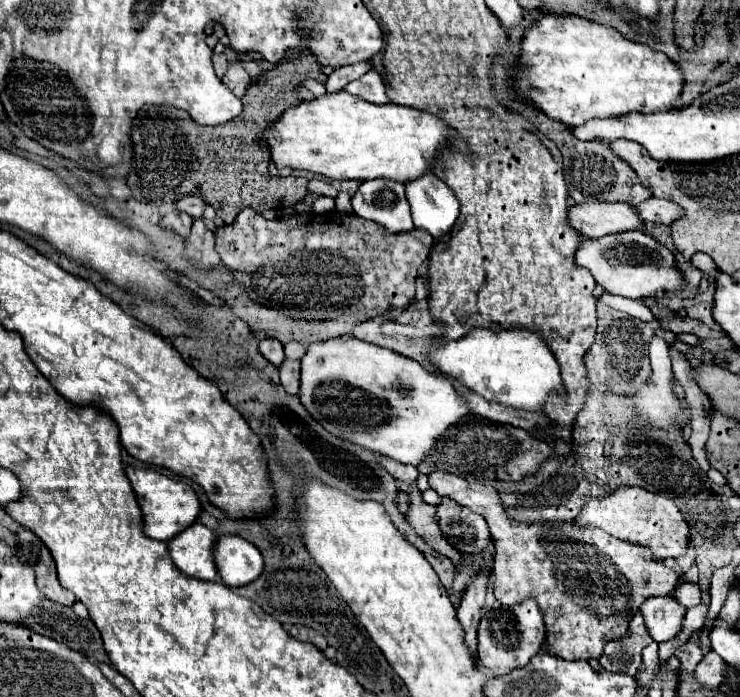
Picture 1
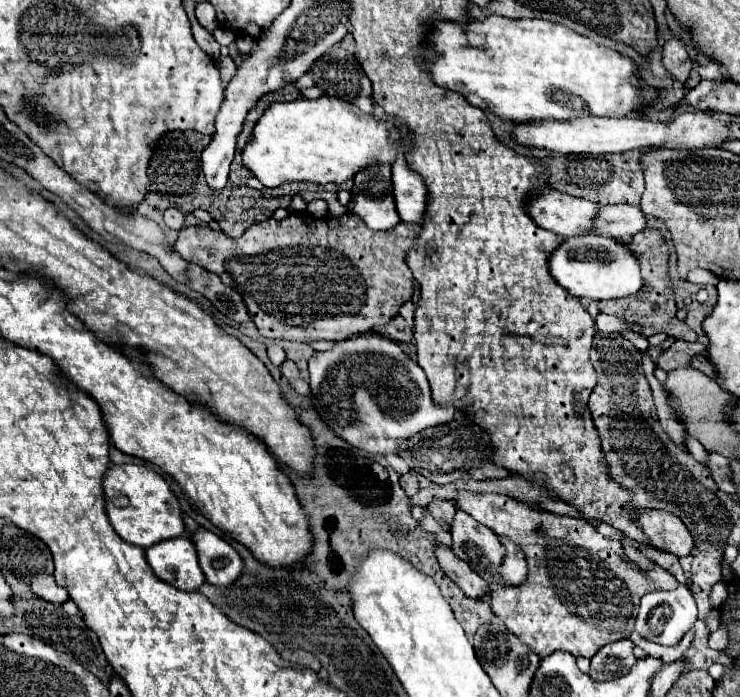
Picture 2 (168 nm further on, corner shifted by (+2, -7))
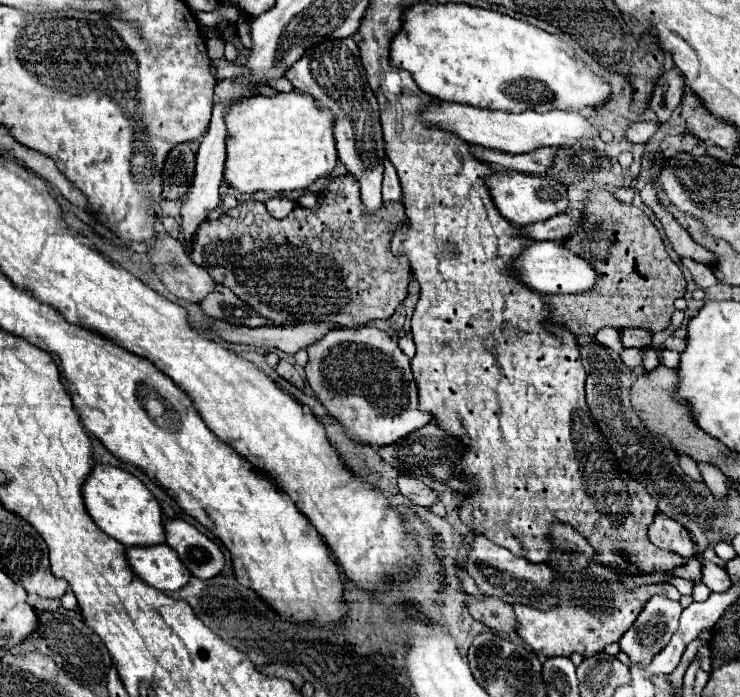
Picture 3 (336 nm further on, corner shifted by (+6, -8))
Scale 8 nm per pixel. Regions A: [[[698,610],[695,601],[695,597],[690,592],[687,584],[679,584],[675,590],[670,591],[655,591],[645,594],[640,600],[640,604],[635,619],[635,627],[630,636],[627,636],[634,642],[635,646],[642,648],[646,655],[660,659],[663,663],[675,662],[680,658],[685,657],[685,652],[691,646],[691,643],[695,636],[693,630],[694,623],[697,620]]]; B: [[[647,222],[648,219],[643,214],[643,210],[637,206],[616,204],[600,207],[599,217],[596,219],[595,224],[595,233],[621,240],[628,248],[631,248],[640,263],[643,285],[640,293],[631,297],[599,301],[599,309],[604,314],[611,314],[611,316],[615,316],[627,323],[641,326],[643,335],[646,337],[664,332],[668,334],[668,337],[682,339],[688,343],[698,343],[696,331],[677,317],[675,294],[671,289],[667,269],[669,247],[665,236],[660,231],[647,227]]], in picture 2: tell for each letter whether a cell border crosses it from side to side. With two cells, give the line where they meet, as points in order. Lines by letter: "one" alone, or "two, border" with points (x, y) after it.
A: two, border (634, 628), (642, 636), (661, 645), (675, 644), (692, 629)
B: two, border (646, 227), (635, 234), (625, 243)

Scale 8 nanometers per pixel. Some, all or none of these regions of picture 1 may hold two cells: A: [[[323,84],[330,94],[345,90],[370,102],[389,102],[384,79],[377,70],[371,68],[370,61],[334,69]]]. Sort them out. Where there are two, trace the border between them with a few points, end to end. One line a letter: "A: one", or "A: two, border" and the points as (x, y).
A: two, border (371, 69), (352, 80), (344, 89)

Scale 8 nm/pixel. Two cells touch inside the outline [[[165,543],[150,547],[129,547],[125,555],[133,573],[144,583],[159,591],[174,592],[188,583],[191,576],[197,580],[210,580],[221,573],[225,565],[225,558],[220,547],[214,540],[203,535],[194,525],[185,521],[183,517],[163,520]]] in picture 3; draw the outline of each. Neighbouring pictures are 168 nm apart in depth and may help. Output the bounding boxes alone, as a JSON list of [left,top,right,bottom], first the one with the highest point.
[[163,517,225,580],[125,543,191,593]]

